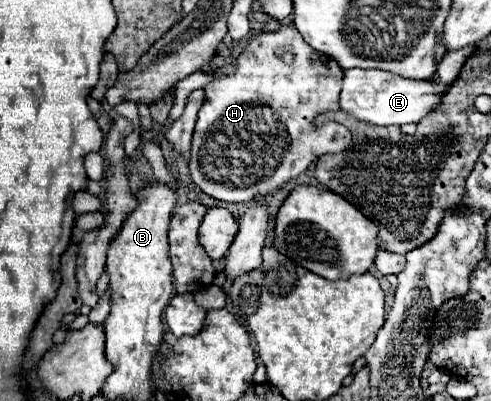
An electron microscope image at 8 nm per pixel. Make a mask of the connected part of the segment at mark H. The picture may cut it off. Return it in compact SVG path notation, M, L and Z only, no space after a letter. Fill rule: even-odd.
M293 25L257 33L237 57L237 71L229 77L215 79L205 87L205 103L199 111L191 143L189 173L193 183L213 199L247 203L257 197L273 195L287 181L299 177L321 155L349 149L352 135L345 132L344 126L328 123L317 128L311 125L315 115L339 109L341 81L341 67L331 57L305 43Z

